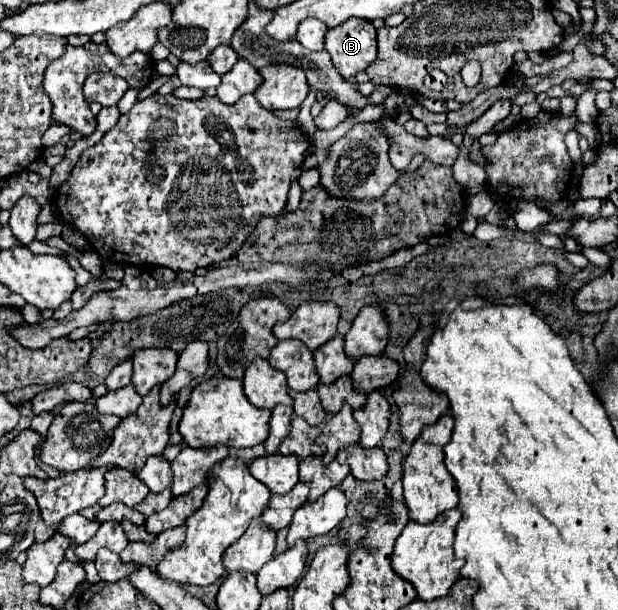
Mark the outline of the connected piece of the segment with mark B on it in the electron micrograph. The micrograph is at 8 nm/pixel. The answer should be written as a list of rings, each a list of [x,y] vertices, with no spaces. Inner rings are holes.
[[[349,18],[343,24],[327,30],[325,50],[343,78],[353,78],[373,64],[377,56],[377,30],[371,22]]]

